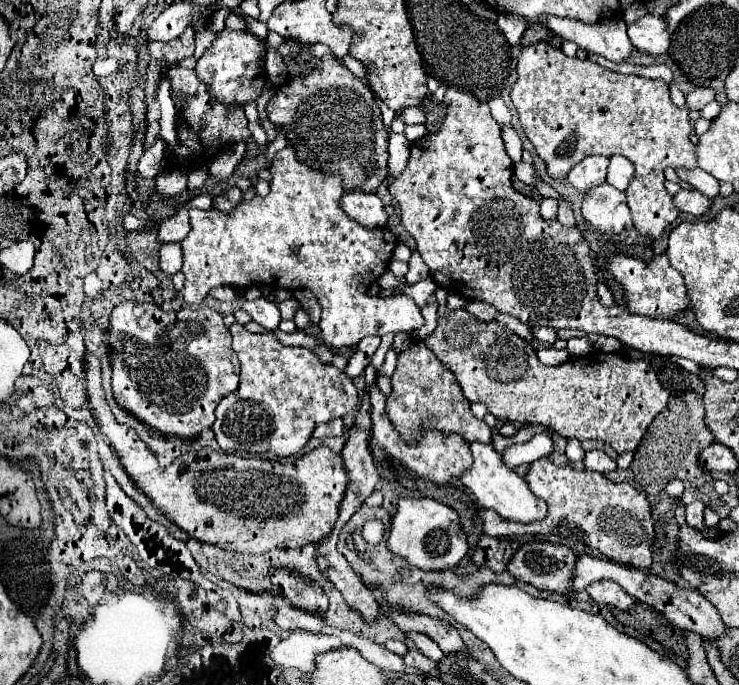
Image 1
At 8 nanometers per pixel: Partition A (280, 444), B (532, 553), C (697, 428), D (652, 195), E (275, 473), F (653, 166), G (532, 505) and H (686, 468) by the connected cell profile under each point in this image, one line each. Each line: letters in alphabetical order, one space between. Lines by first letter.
A
B
C H
D F
E
G

